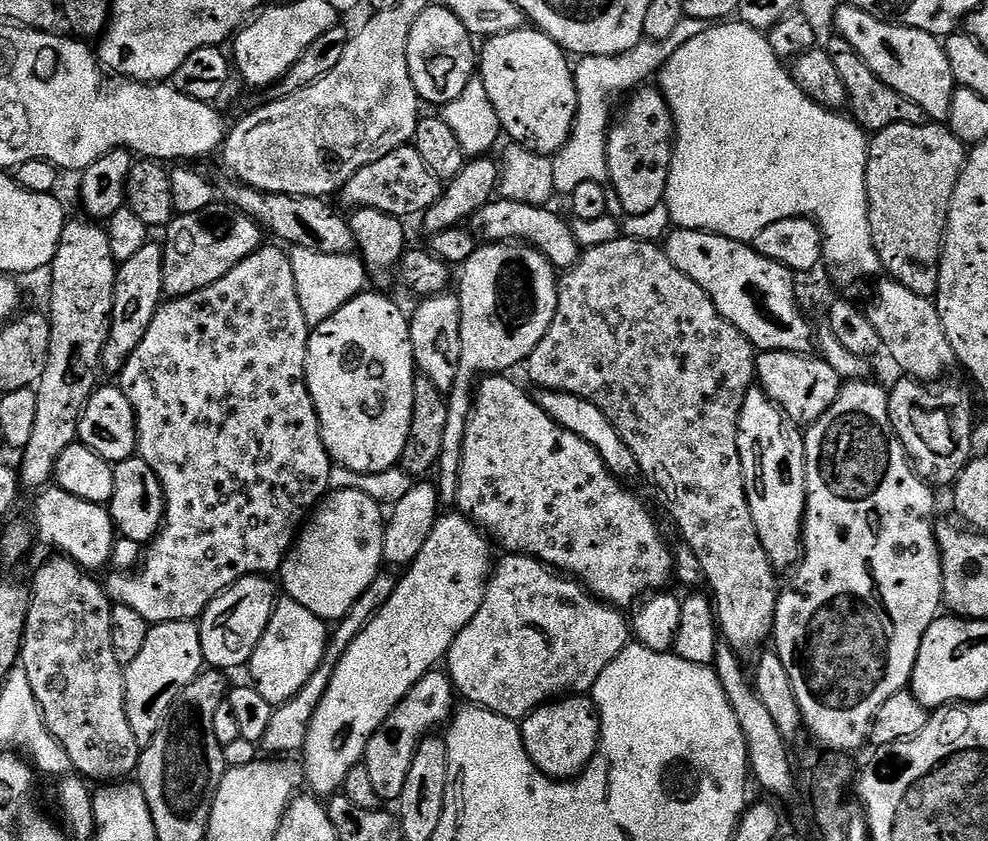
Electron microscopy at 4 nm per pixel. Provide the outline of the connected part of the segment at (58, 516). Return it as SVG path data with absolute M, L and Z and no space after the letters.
M49 486L37 496L40 497L36 500L34 528L39 539L41 536L46 543L56 547L57 553L67 556L93 574L113 563L118 533L112 523L112 513L105 505L74 498L74 494L66 494L66 490L59 486Z

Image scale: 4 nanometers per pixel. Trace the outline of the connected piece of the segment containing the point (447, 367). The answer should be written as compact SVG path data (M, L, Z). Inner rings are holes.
M451 291L440 296L421 299L416 313L410 316L410 342L414 350L419 375L430 378L438 390L447 394L454 386L458 373L459 359L462 358L462 314L459 295Z

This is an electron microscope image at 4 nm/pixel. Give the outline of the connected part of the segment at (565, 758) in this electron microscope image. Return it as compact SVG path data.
M573 694L544 704L532 715L524 717L520 733L535 771L544 772L554 780L571 780L596 757L596 748L600 744L600 714L596 703L587 695Z

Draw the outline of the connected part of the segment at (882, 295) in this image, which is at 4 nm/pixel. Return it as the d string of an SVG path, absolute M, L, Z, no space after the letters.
M884 278L876 288L872 308L867 309L874 330L884 343L883 351L892 355L892 360L901 368L905 377L925 382L936 382L947 374L956 364L956 355L950 346L950 338L942 327L935 303L927 296L906 290L897 280Z

